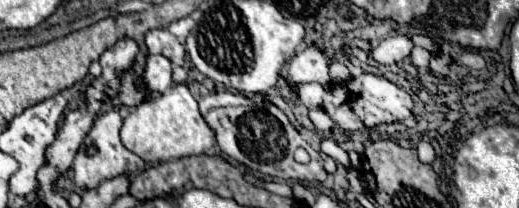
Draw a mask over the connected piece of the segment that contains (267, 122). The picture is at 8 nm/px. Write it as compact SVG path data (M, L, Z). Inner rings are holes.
M248 100L246 106L224 106L224 108L214 108L206 116L206 122L212 126L216 134L216 142L220 150L230 156L232 160L244 164L246 168L258 172L260 176L272 176L280 180L298 180L298 182L324 182L326 180L326 170L322 168L322 156L316 152L310 144L302 140L298 130L288 122L286 114L276 108L270 102L252 102ZM296 148L306 148L310 154L310 164L298 164L294 160L294 150Z

